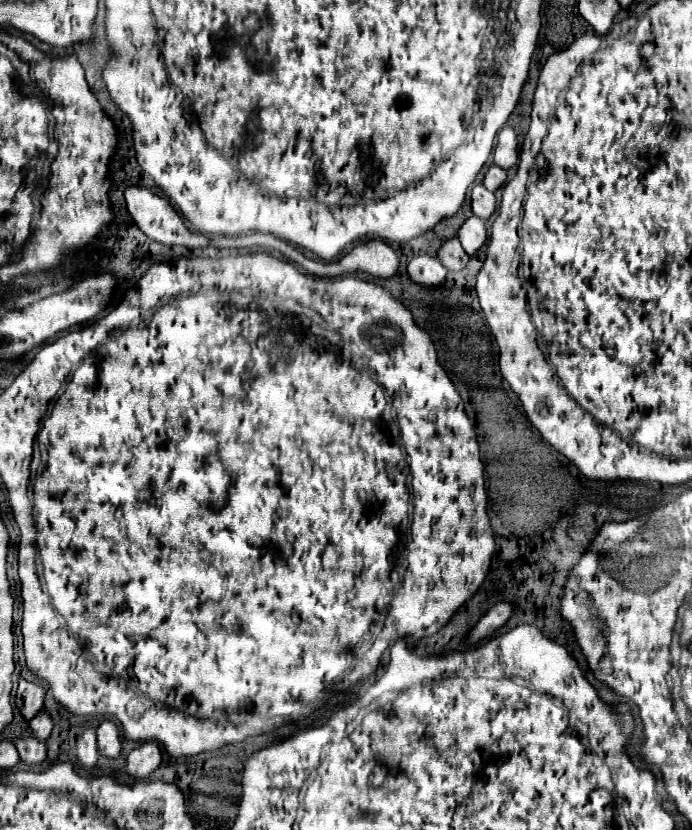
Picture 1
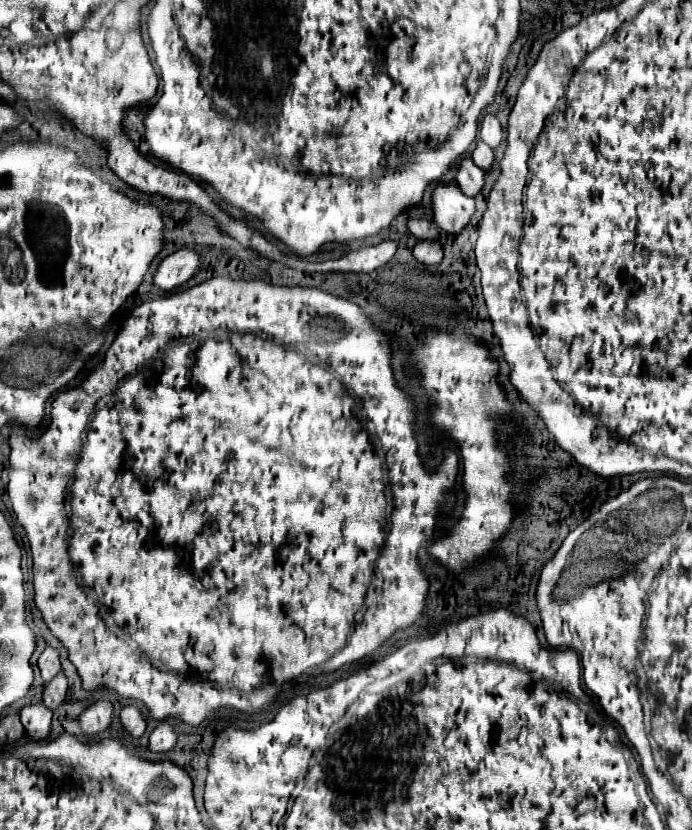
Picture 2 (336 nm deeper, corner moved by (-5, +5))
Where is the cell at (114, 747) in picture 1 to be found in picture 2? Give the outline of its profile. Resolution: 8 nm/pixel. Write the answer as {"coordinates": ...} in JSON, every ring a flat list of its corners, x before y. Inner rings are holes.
{"coordinates":[[125,706,125,708,121,710,121,724,123,724,125,730,127,730,131,736,135,736,135,738,143,736,145,726,147,726,145,718,141,716,141,712,139,712,135,706]]}

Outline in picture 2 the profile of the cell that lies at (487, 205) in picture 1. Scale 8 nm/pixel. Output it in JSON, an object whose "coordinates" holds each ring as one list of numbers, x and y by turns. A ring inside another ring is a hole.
{"coordinates":[[467,156,459,164,459,172,457,172,455,180,465,196,477,196,477,194,481,194,483,184,485,184,485,170,475,166,473,160]]}

